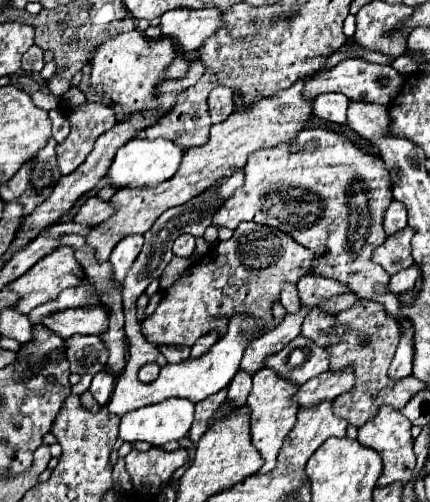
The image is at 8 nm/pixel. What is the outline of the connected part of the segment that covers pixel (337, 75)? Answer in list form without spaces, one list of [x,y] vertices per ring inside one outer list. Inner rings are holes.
[[[352,58],[352,60],[340,62],[332,70],[324,70],[316,78],[310,78],[310,82],[306,82],[304,90],[306,90],[308,98],[314,98],[314,96],[324,94],[324,92],[342,92],[350,100],[388,106],[400,94],[402,84],[404,84],[404,78],[392,66],[380,66],[380,64],[366,62],[362,58]]]

